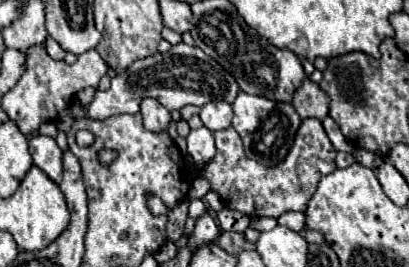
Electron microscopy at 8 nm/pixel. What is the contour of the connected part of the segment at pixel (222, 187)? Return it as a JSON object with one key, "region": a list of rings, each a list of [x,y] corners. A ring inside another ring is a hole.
{"region":[[[306,118],[302,120],[292,148],[288,150],[286,158],[274,166],[258,164],[254,158],[248,158],[242,146],[242,138],[234,128],[228,130],[218,130],[214,132],[216,138],[216,156],[212,162],[208,162],[196,178],[206,178],[212,184],[212,190],[222,198],[224,204],[228,204],[230,210],[238,210],[250,218],[258,216],[272,216],[278,218],[284,212],[290,210],[300,210],[304,212],[312,194],[314,186],[318,186],[320,178],[334,172],[336,164],[336,150],[330,144],[322,122],[316,118]]]}

